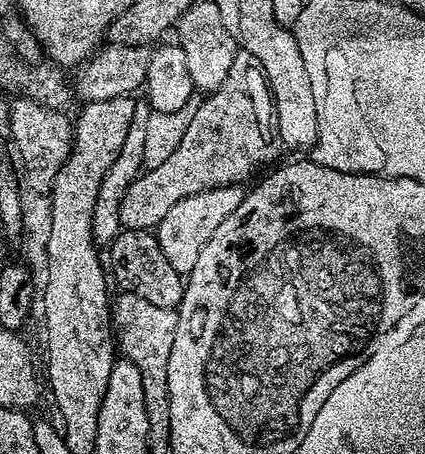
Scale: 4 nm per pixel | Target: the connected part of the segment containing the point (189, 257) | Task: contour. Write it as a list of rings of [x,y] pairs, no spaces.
[[[239,185],[213,187],[177,201],[177,205],[173,205],[169,213],[165,213],[157,228],[157,238],[165,257],[169,257],[169,265],[173,265],[179,275],[190,275],[193,265],[197,265],[201,249],[209,241],[209,237],[217,233],[217,225],[221,225],[221,221],[225,221],[225,217],[229,217],[229,213],[233,213],[237,205],[241,205],[244,194],[244,188]]]

